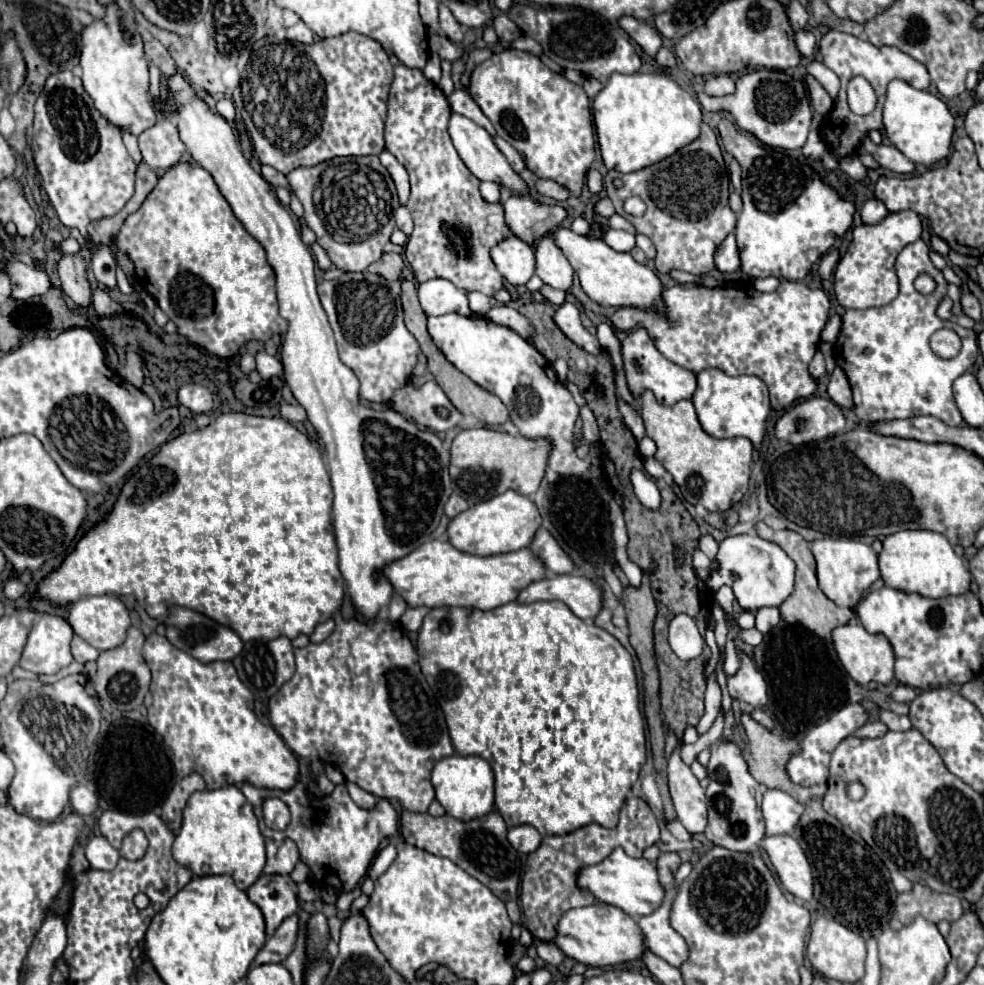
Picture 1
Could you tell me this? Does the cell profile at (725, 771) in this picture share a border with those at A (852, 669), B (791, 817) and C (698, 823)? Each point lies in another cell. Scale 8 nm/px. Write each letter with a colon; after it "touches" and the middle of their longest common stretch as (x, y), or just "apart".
A: apart
B: touches (761, 812)
C: touches (707, 811)

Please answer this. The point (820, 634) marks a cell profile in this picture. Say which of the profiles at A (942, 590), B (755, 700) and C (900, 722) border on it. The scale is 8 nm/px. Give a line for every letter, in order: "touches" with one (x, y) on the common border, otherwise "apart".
A: apart
B: touches (762, 675)
C: touches (889, 710)

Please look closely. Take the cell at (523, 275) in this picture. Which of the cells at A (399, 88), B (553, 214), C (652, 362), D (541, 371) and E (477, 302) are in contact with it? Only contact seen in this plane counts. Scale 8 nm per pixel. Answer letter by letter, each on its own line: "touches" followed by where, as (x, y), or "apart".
A: touches (494, 261)
B: touches (521, 239)
C: apart
D: apart
E: apart

